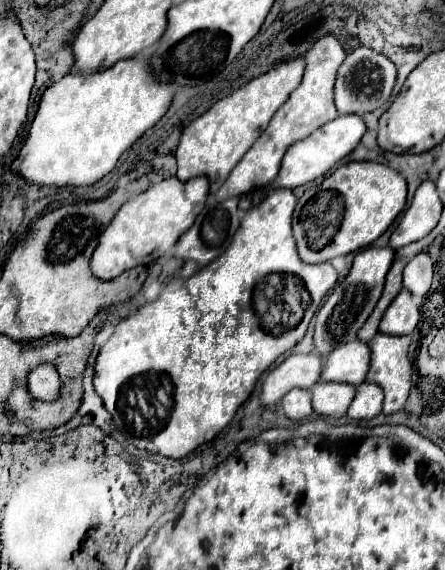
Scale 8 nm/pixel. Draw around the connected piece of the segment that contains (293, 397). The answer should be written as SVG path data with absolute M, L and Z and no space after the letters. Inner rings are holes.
M293 388L283 400L281 400L281 410L283 414L293 420L293 422L301 422L307 420L313 414L311 408L311 394L307 390L301 388Z

